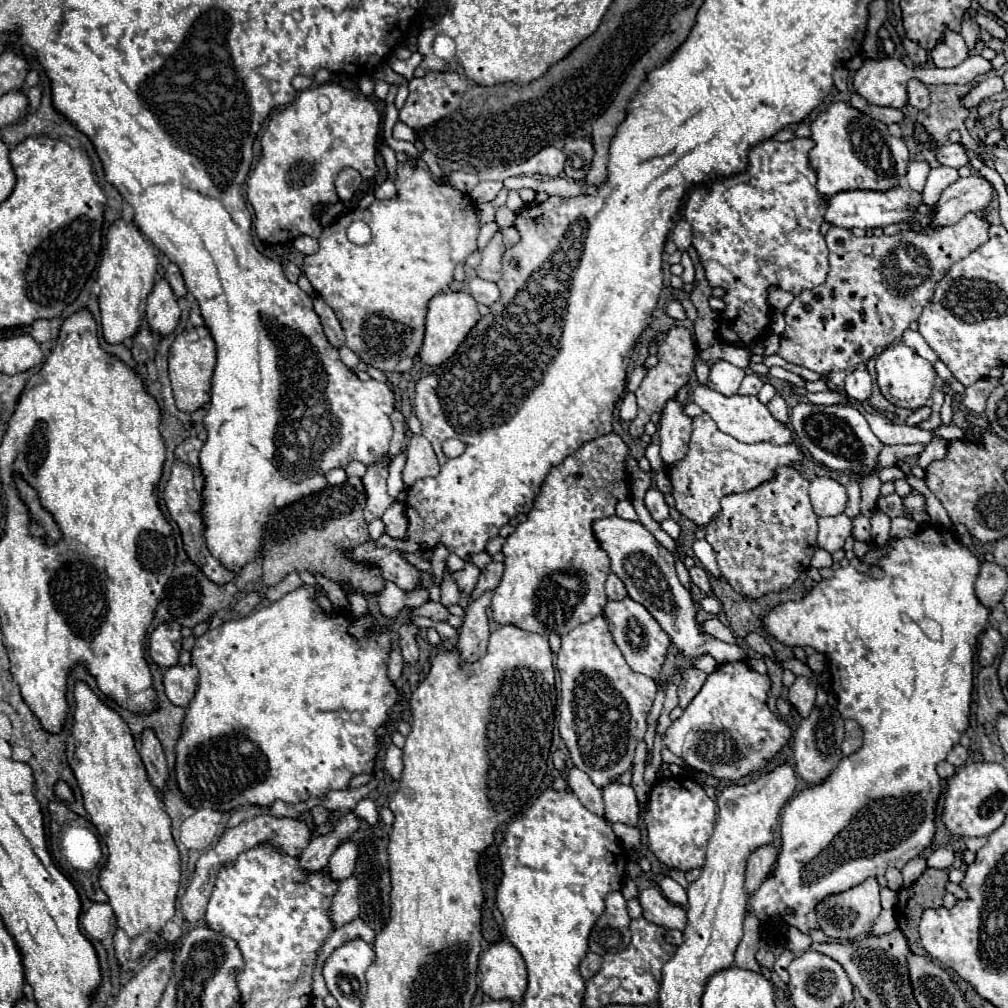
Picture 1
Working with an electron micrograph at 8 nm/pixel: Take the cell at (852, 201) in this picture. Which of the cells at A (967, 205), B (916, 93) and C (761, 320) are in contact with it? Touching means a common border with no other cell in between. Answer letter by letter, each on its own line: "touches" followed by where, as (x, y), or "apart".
A: touches (928, 217)
B: apart
C: touches (824, 210)

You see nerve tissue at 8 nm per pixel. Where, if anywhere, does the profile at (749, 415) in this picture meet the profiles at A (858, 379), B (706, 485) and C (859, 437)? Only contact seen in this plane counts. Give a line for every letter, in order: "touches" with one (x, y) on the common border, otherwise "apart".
A: apart
B: touches (739, 440)
C: touches (791, 430)

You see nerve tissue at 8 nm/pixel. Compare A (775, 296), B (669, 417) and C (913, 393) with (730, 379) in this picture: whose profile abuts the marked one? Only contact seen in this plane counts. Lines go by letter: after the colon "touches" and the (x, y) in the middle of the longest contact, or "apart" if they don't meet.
A: apart
B: apart
C: apart

